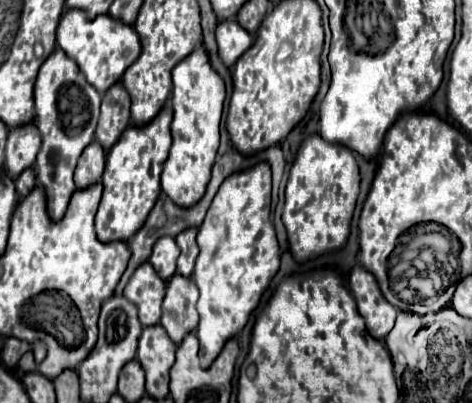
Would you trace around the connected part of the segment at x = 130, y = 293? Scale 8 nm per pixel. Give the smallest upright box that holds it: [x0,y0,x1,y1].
[124,263,164,327]

